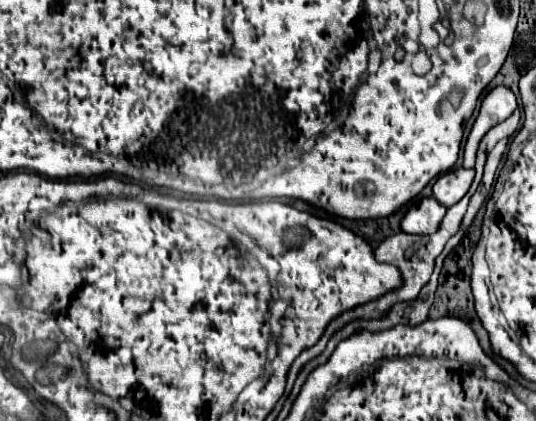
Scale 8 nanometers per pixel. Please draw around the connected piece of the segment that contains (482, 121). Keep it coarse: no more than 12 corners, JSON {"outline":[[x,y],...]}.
{"outline":[[508,86],[484,96],[464,146],[464,168],[474,168],[478,144],[518,106]]}

